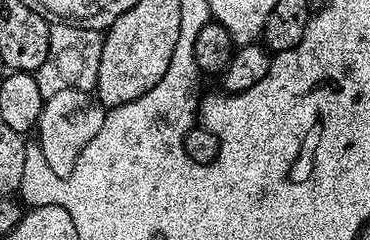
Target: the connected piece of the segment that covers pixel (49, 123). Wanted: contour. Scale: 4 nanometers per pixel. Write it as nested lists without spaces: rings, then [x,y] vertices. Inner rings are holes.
[[[66,88],[65,91],[58,91],[45,98],[36,135],[40,137],[38,144],[43,158],[54,175],[65,178],[73,173],[81,152],[101,131],[106,112],[106,107],[89,90]]]

